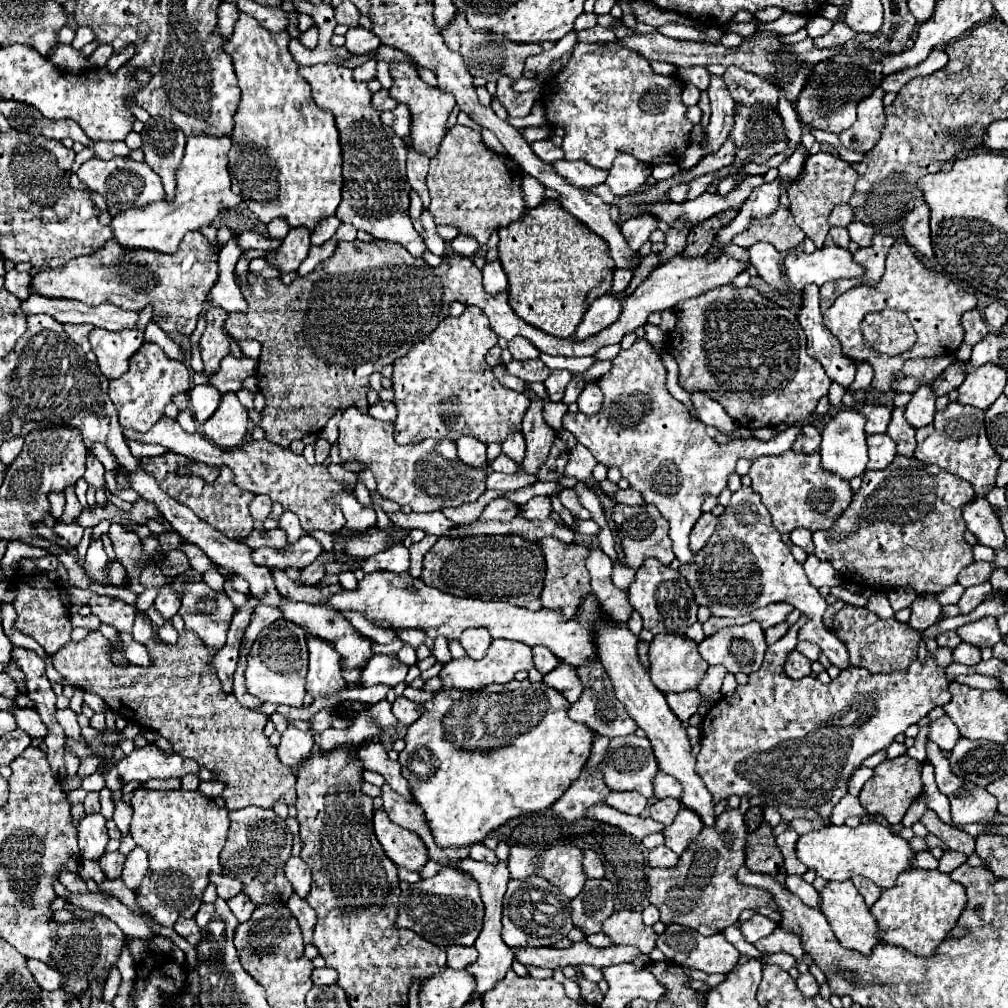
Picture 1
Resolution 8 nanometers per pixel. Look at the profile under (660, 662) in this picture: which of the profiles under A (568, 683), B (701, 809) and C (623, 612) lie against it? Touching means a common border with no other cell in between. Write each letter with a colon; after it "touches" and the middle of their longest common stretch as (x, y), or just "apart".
A: apart
B: touches (655, 684)
C: apart

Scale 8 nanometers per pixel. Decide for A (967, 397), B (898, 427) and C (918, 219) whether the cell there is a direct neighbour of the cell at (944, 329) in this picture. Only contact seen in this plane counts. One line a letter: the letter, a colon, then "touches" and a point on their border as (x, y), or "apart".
A: apart
B: apart
C: touches (913, 248)

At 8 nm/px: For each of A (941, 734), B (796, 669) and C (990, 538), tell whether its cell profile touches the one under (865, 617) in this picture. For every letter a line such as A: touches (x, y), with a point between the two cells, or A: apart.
A: apart
B: apart
C: apart

